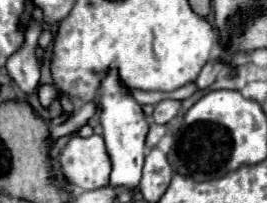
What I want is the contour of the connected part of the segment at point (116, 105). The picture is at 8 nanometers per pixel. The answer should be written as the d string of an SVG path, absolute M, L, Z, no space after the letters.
M111 69L107 77L103 77L99 91L97 91L97 107L99 107L99 119L103 127L103 137L107 145L107 153L113 163L113 173L111 173L111 185L113 187L137 187L141 181L141 169L143 169L143 159L147 153L145 139L149 133L149 121L143 111L143 107L131 97L129 87L123 85L117 69Z

